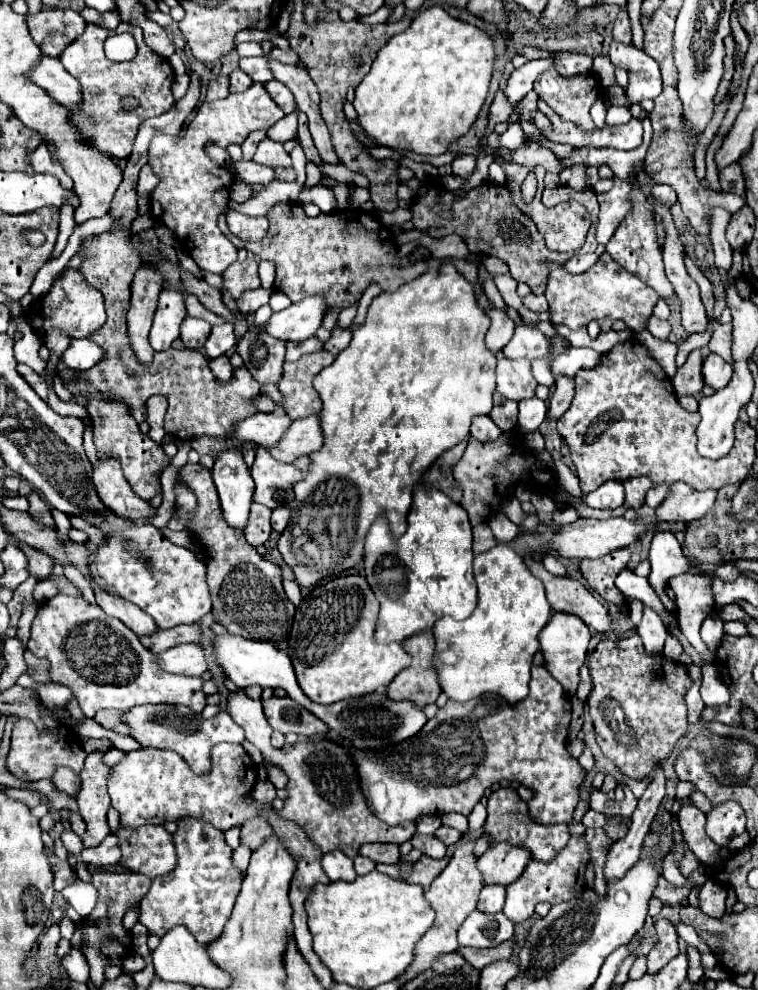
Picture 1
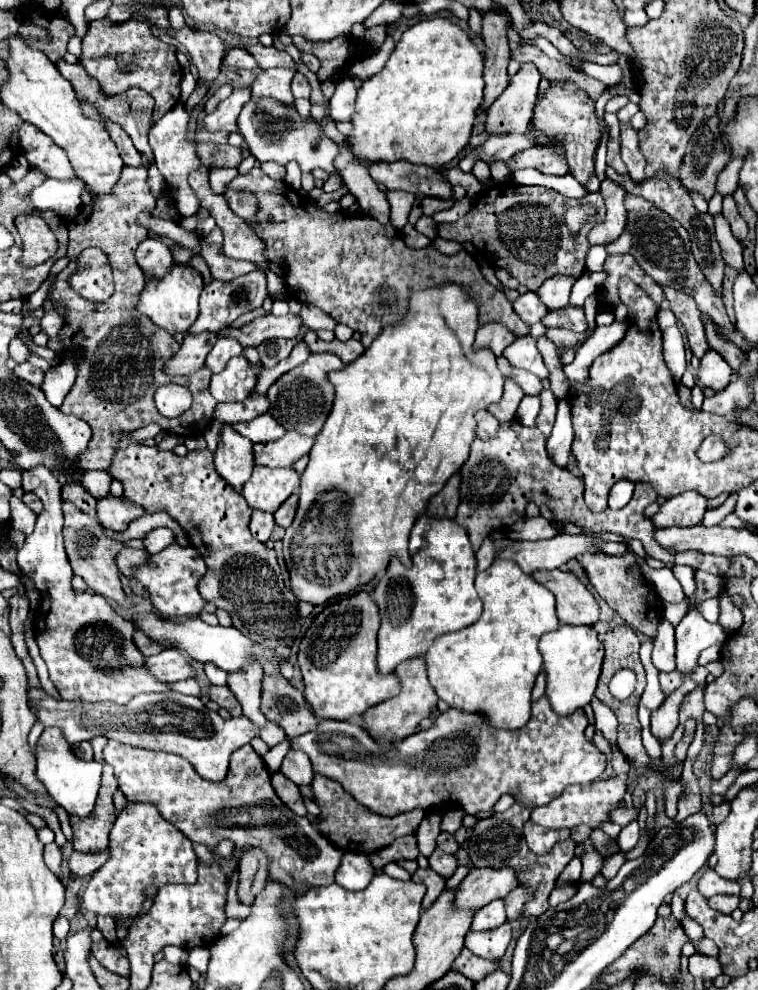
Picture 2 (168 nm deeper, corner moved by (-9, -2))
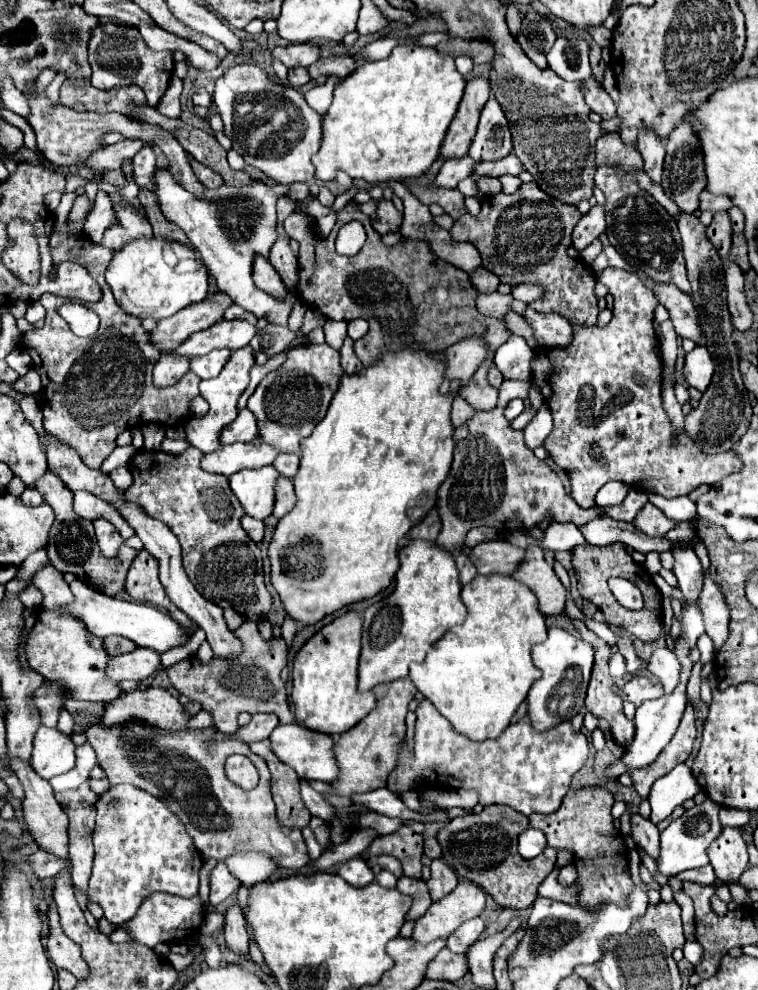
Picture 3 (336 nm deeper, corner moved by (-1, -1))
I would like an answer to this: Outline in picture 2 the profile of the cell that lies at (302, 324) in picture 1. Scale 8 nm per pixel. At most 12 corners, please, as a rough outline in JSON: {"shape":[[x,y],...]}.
{"shape":[[288,313],[256,317],[218,335],[246,347],[262,341],[296,337],[300,317]]}

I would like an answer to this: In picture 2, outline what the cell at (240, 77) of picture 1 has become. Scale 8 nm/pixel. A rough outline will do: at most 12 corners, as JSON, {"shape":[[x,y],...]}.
{"shape":[[234,89],[202,117],[204,131],[236,131],[250,89]]}

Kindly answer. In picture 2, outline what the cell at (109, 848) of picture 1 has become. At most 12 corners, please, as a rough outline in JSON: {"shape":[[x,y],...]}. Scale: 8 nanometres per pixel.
{"shape":[[72,853],[68,867],[78,877],[96,873],[108,859],[102,853]]}

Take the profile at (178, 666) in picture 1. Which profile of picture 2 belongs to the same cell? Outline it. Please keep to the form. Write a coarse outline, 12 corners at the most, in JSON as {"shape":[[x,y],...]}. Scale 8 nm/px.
{"shape":[[164,649],[146,657],[152,677],[168,683],[194,675],[186,655]]}

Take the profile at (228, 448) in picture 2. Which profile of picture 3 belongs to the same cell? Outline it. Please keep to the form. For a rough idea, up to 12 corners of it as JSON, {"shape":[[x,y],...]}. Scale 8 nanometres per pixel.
{"shape":[[252,348],[232,352],[216,378],[200,382],[210,404],[190,418],[186,440],[200,452],[220,448],[220,432],[238,416]]}

